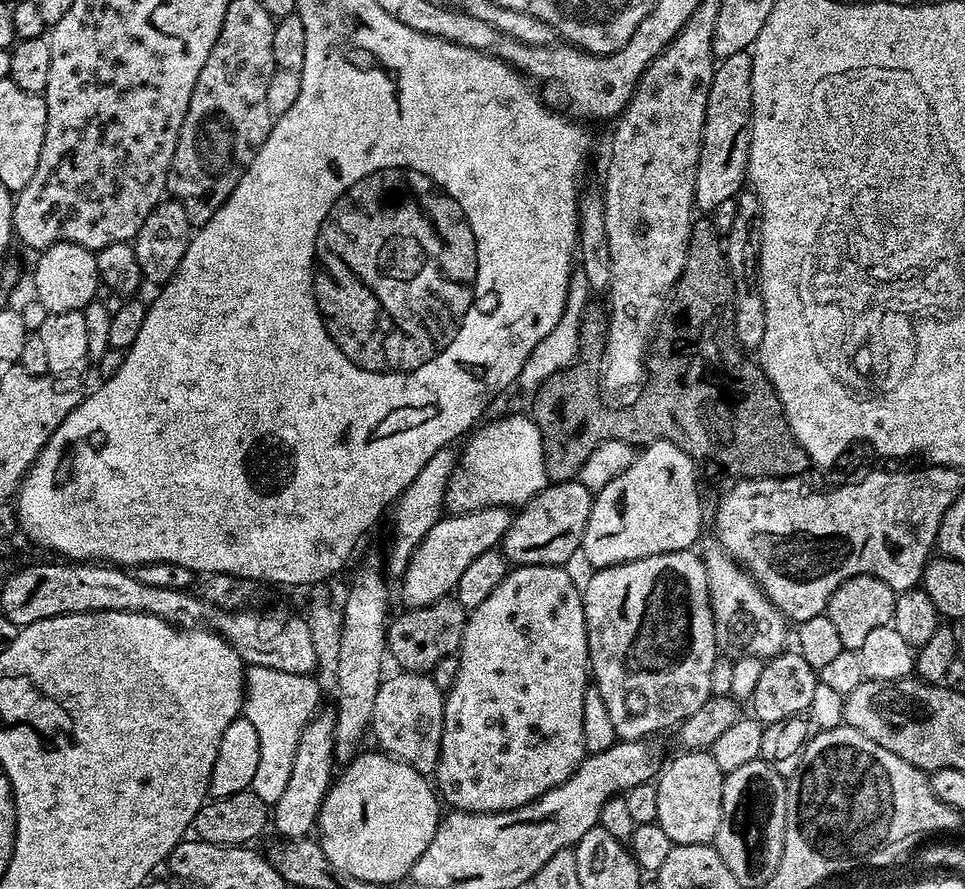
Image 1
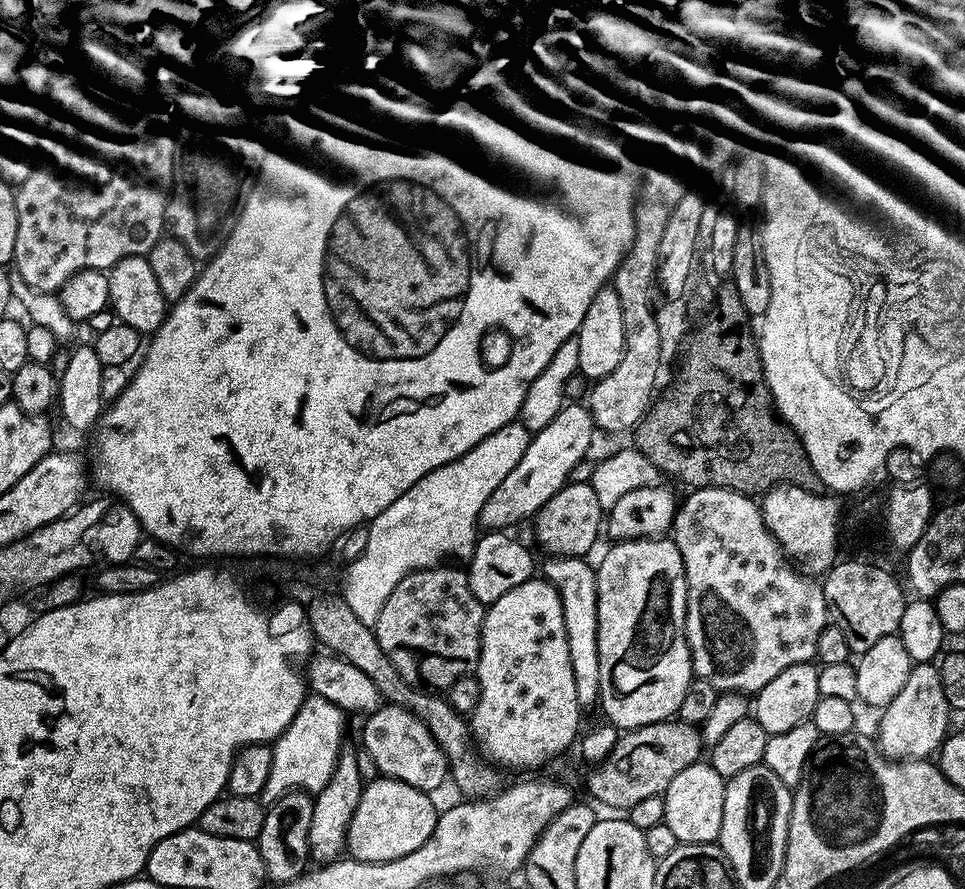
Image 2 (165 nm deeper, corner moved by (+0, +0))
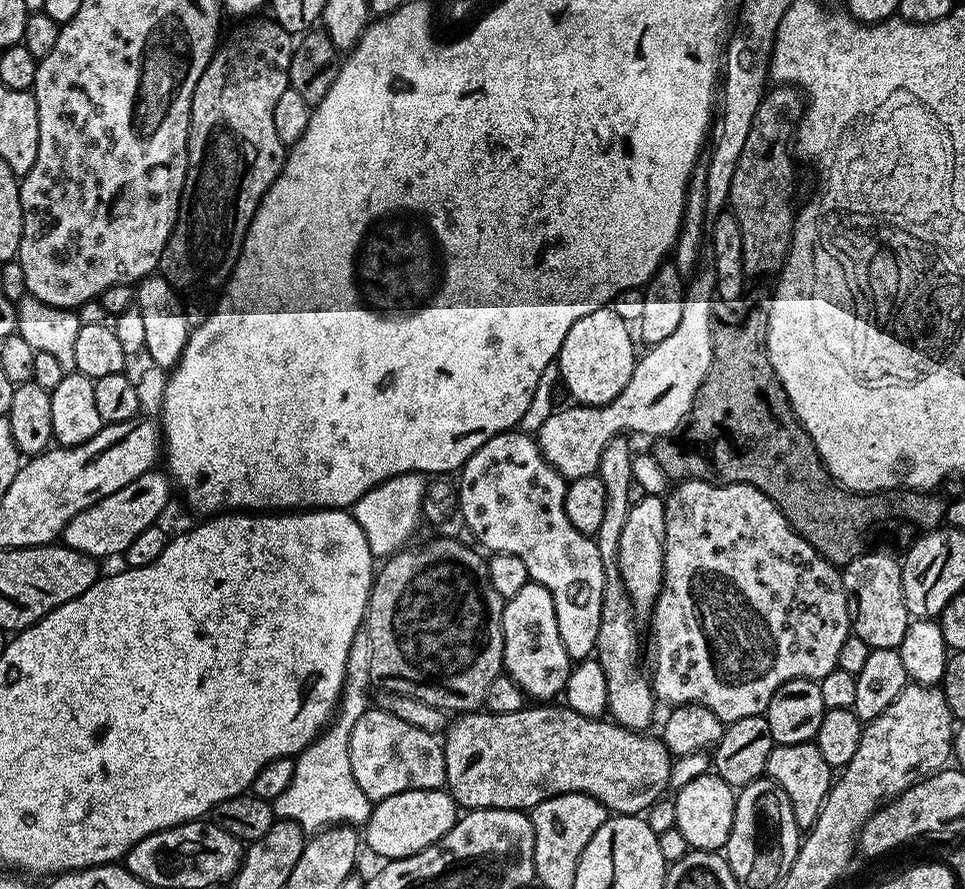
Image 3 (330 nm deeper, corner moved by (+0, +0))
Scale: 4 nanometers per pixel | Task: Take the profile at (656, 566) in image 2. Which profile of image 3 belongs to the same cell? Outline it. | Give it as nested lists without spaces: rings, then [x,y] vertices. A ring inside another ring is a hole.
[[[645,494],[642,502],[633,504],[630,514],[626,514],[626,526],[622,526],[622,538],[618,538],[618,558],[616,565],[632,607],[650,610],[656,605],[664,577],[664,539],[666,538],[666,518],[664,517],[664,496]]]

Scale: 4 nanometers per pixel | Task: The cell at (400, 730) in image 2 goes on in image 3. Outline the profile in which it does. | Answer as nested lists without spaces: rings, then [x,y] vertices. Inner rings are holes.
[[[379,706],[369,707],[362,718],[354,722],[354,730],[350,734],[350,770],[354,770],[354,782],[362,786],[362,794],[373,802],[402,794],[406,790],[445,787],[446,762],[441,741],[433,733],[418,730],[418,726],[410,726],[410,722],[402,722],[402,718],[394,718],[394,714],[385,712]]]

